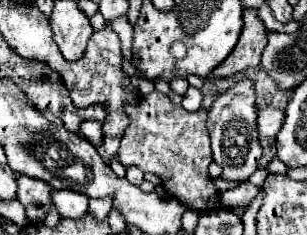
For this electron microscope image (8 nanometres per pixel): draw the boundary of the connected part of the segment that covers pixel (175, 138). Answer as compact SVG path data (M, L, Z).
M152 92L136 106L126 106L130 126L126 128L120 144L120 162L124 166L138 166L142 172L154 172L160 176L162 186L170 196L184 202L190 210L206 212L218 208L218 190L208 176L208 164L212 162L210 138L208 138L208 112L186 112L186 108L170 102L166 94Z

